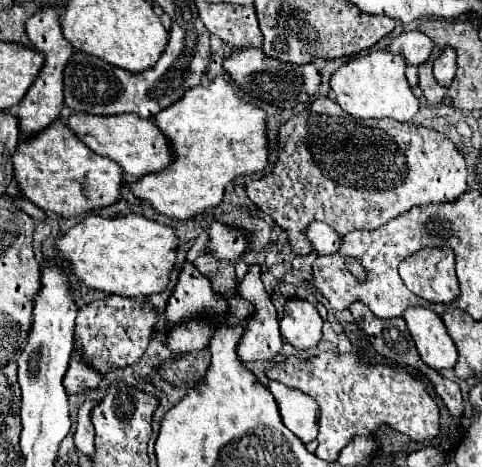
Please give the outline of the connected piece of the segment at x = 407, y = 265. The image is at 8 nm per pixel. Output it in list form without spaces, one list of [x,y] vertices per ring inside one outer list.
[[[444,243],[437,248],[423,248],[399,265],[405,286],[429,302],[451,302],[459,296],[453,250]]]

